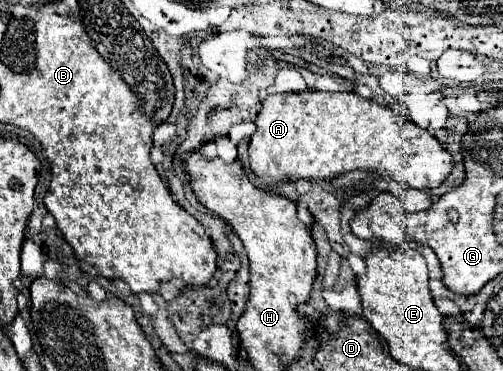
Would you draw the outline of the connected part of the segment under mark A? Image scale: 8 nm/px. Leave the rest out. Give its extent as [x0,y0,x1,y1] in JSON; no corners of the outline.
[249,91,453,191]

